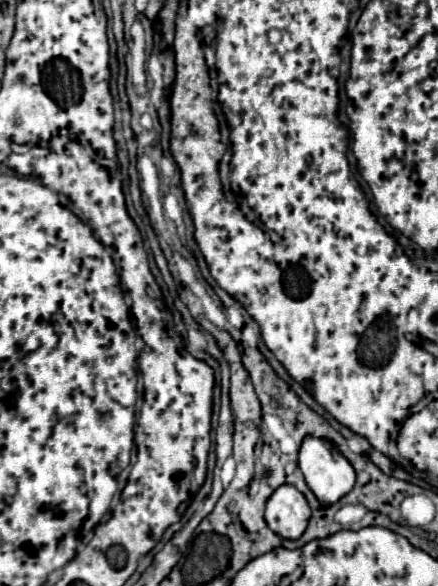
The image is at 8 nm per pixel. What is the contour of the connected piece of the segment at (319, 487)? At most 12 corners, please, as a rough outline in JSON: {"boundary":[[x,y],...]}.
{"boundary":[[307,435],[299,469],[321,505],[355,485],[355,469],[327,439]]}

